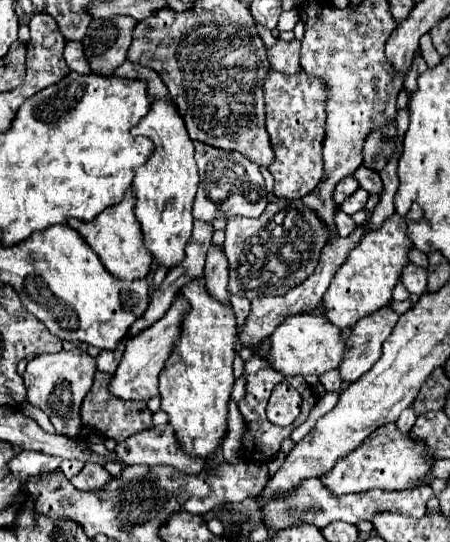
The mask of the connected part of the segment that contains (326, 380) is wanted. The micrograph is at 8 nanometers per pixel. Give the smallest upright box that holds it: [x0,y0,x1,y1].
[320,369,342,393]

